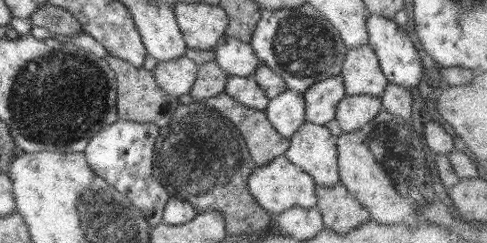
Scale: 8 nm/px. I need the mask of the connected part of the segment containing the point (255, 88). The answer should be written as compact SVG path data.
M229 75L225 87L225 93L247 107L265 110L267 105L269 105L269 97L264 95L263 89L260 89L259 84L257 84L253 77Z

